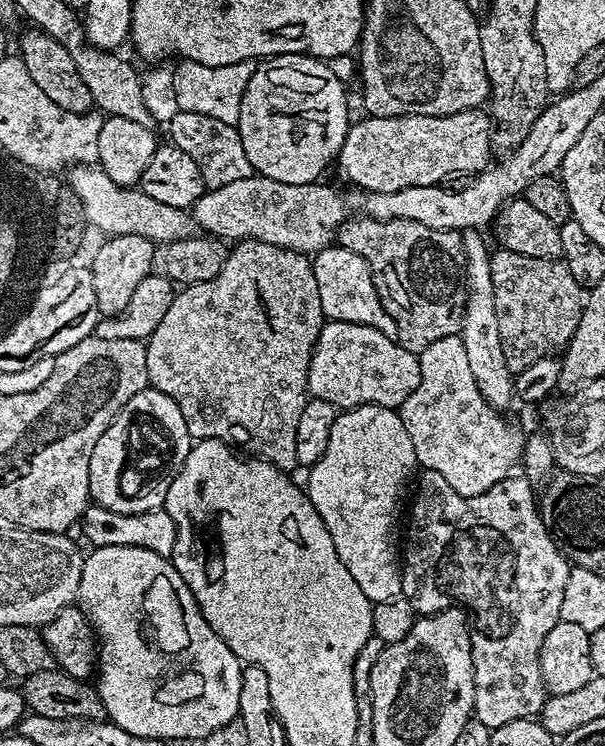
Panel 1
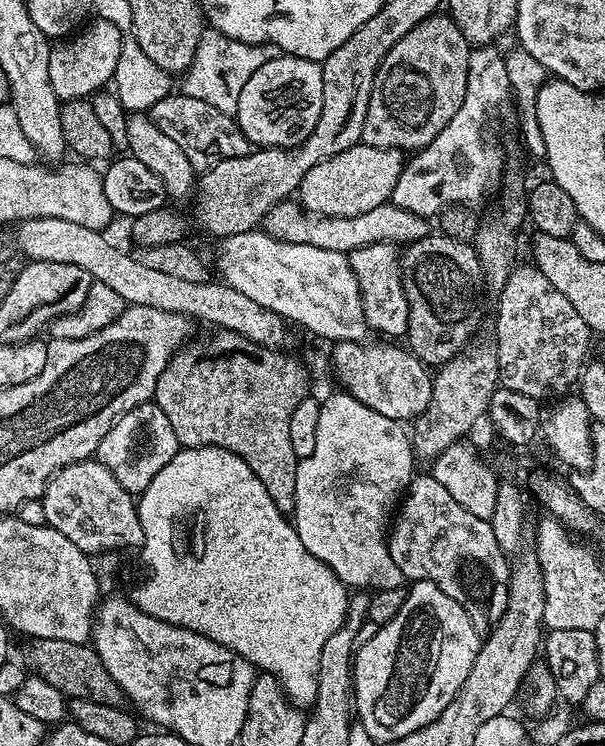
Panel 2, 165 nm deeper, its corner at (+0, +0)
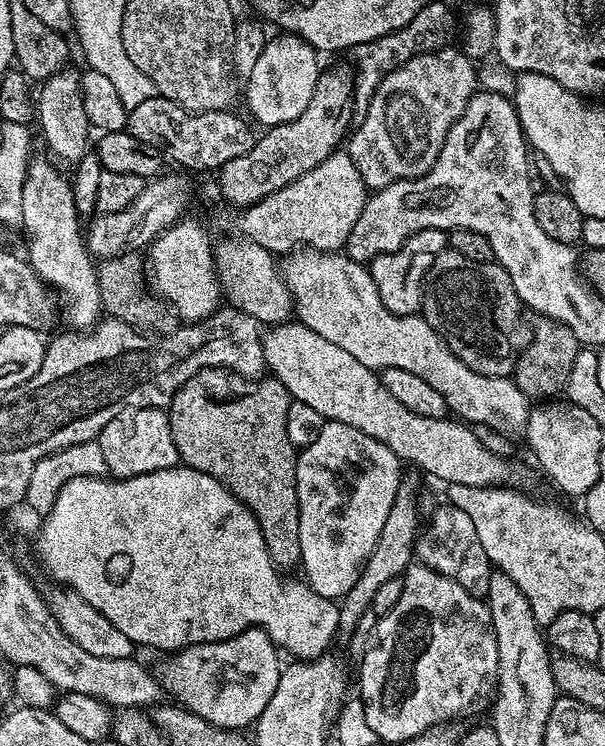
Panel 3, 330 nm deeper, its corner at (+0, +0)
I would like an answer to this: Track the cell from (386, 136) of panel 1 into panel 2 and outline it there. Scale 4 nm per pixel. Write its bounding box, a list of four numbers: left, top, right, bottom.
[298,142,405,218]

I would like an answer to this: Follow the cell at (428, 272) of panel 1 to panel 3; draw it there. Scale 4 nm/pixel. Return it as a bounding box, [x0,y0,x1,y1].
[422,250,526,377]

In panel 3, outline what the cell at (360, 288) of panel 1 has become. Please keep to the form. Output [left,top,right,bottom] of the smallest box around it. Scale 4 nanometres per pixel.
[370,228,449,316]

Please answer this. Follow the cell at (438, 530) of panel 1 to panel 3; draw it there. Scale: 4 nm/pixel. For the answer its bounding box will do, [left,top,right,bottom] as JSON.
[414,502,494,597]

